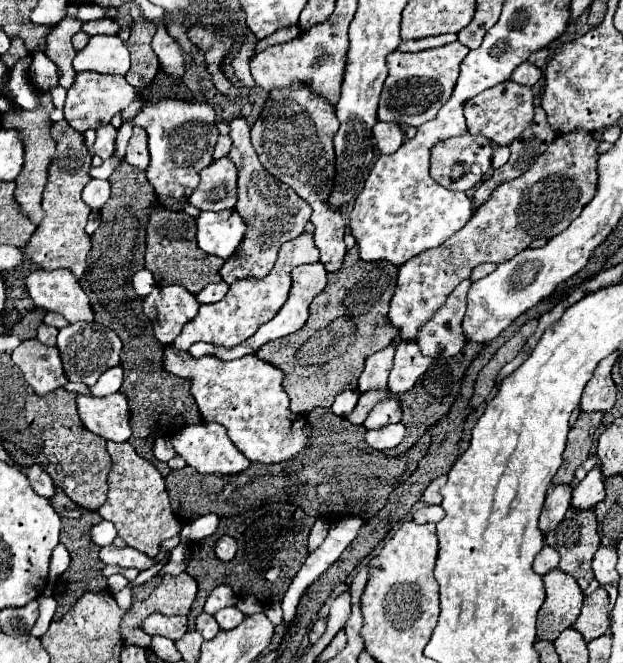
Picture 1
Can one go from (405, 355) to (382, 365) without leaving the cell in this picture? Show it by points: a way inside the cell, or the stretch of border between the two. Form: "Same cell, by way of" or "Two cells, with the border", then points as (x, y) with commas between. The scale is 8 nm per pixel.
Two cells, with the border (392, 394), (390, 388), (388, 388), (388, 384), (389, 377), (393, 368), (393, 359), (395, 354), (395, 348), (393, 345)

